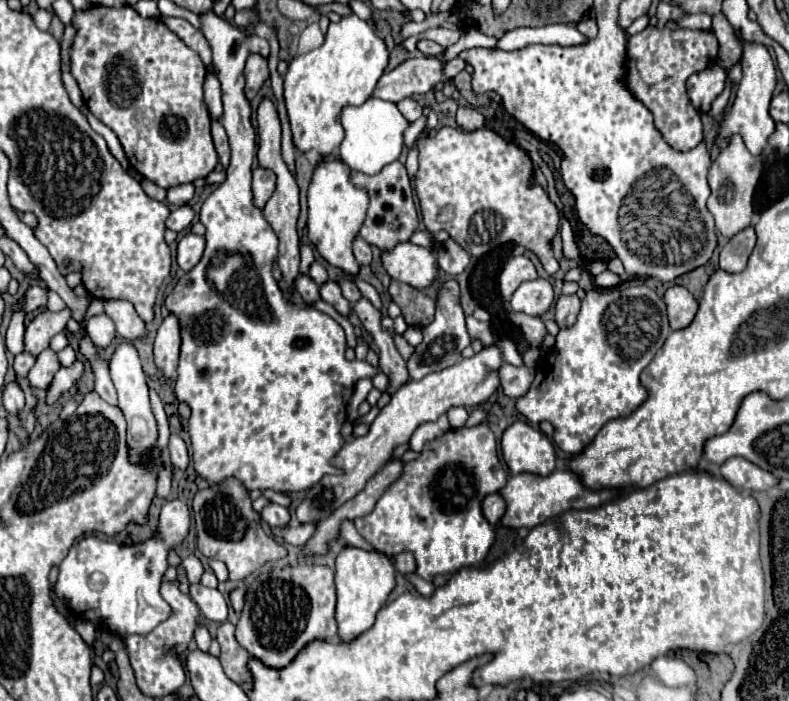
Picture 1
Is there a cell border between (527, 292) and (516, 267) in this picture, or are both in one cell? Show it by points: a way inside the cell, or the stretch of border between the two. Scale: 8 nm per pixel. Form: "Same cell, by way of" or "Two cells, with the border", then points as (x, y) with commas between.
Two cells, with the border (509, 300), (522, 283), (539, 278)

